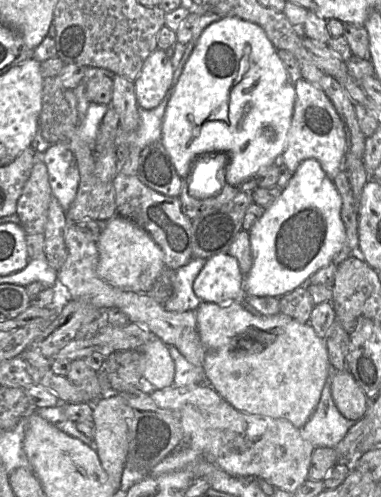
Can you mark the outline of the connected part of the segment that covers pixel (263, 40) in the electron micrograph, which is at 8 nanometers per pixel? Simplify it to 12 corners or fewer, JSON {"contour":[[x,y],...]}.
{"contour":[[261,26],[201,34],[162,121],[178,175],[230,151],[238,187],[286,146],[294,83]]}

